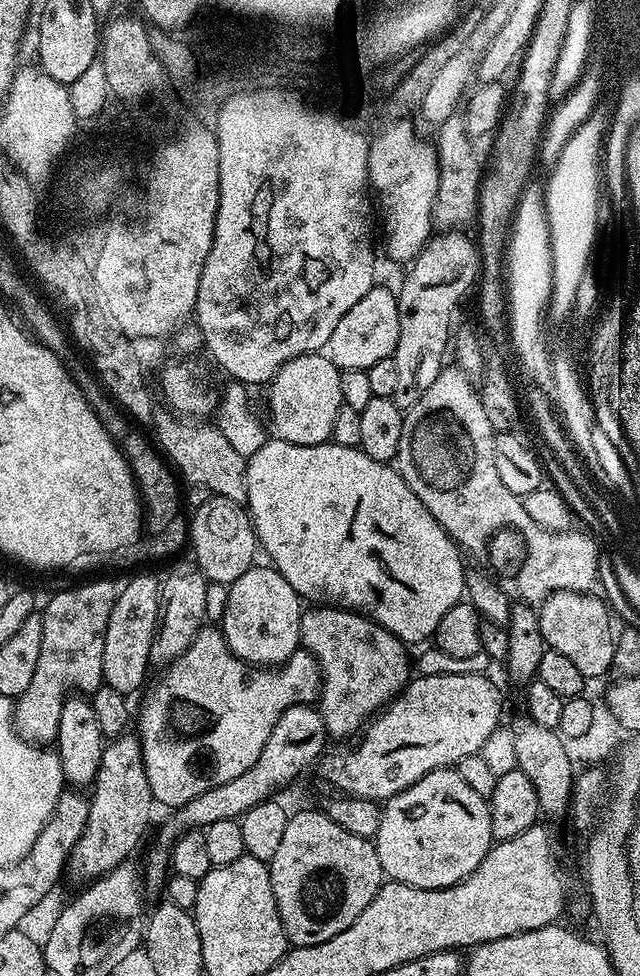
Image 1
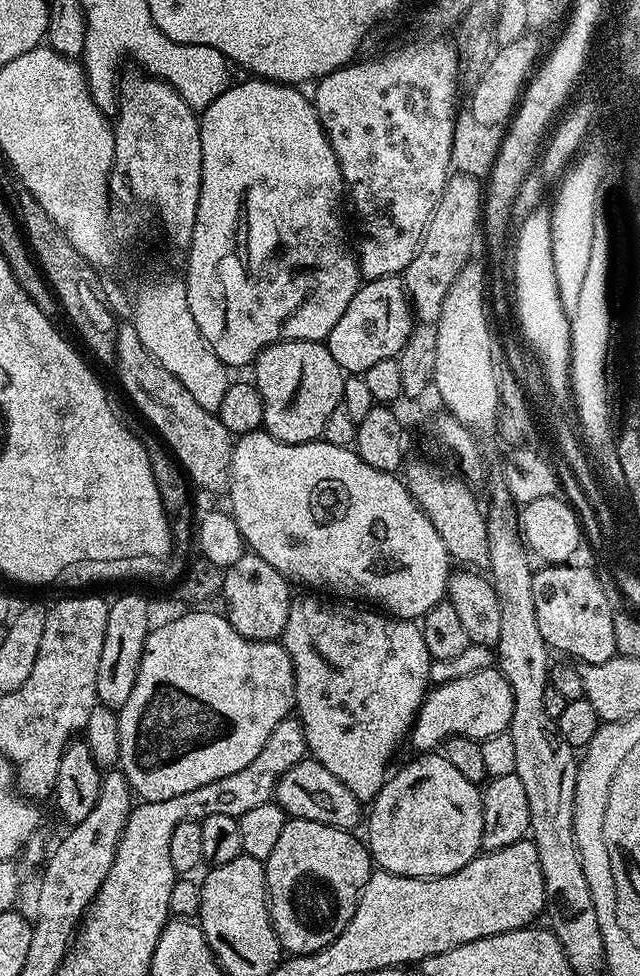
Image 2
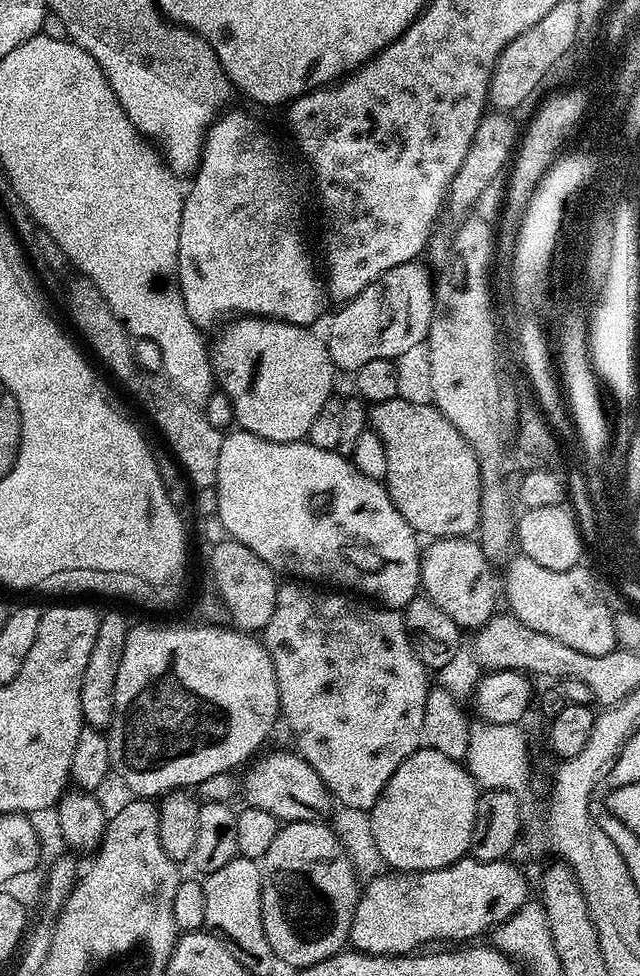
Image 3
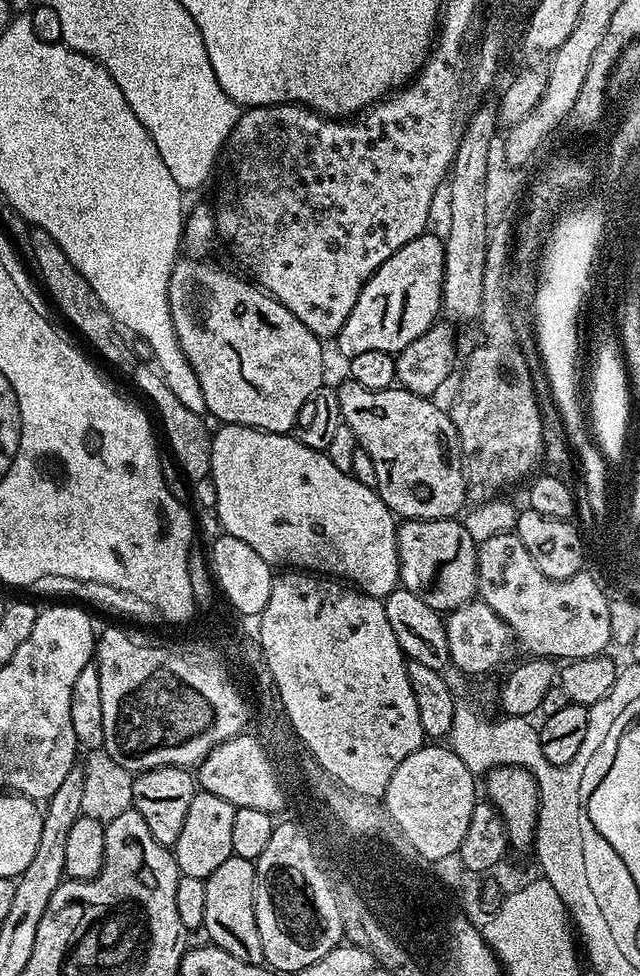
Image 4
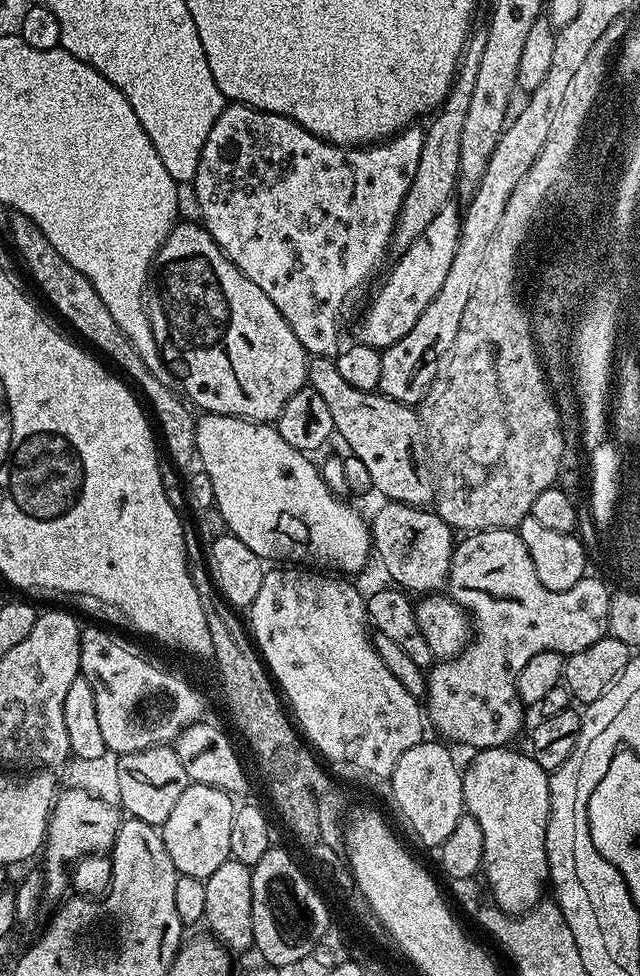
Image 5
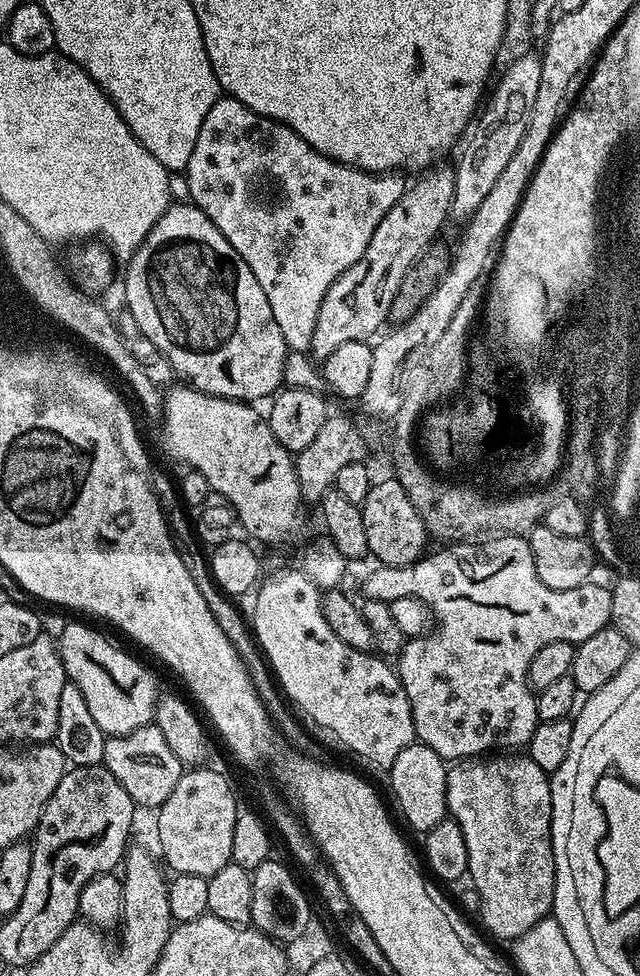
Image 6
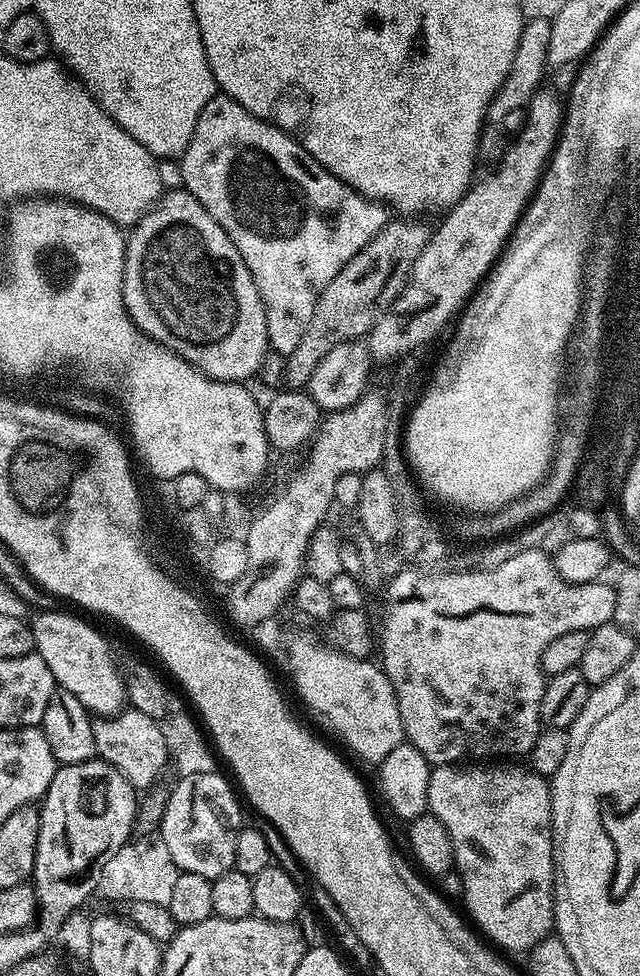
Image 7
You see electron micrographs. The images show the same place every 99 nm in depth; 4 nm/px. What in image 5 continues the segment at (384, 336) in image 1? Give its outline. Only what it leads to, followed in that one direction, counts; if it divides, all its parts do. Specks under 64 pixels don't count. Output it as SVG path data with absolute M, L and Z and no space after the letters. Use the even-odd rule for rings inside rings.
M450 202L445 208L438 210L434 222L430 222L430 226L426 226L426 230L422 230L422 234L418 238L414 238L414 242L410 242L410 246L399 253L400 257L397 258L396 265L393 266L388 278L373 298L366 312L362 324L362 336L360 336L363 343L377 350L383 350L396 343L396 341L400 341L413 329L419 316L426 310L431 300L439 294L444 280L446 280L450 266L454 262L454 254L460 245L461 223L461 209L459 212L455 208L455 203Z

